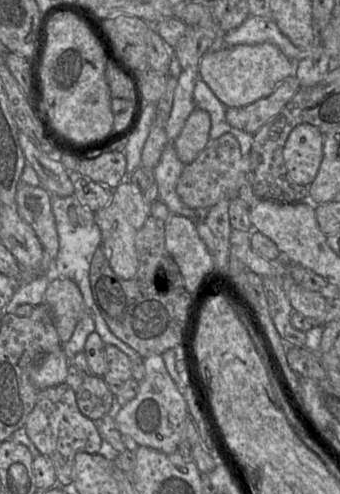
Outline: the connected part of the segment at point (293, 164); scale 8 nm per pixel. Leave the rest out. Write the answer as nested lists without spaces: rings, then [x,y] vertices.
[[[299,124],[289,134],[283,149],[291,178],[309,186],[316,178],[323,159],[323,133],[310,124]]]

